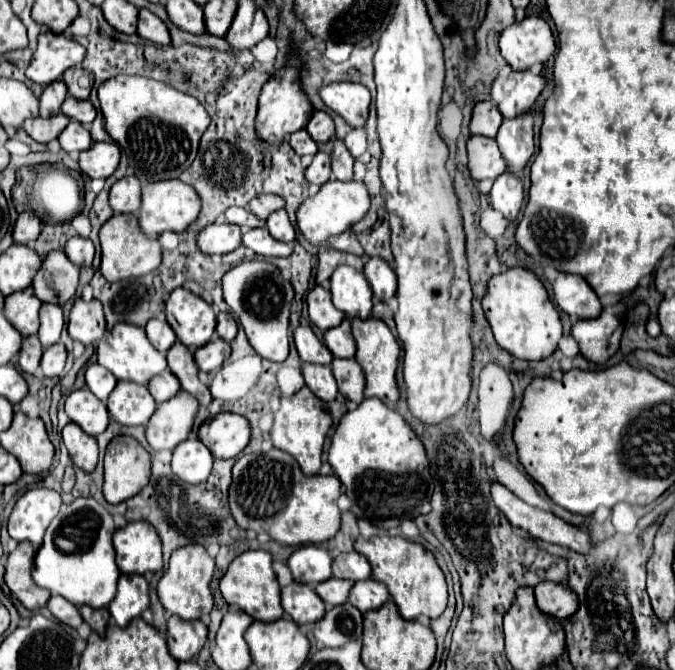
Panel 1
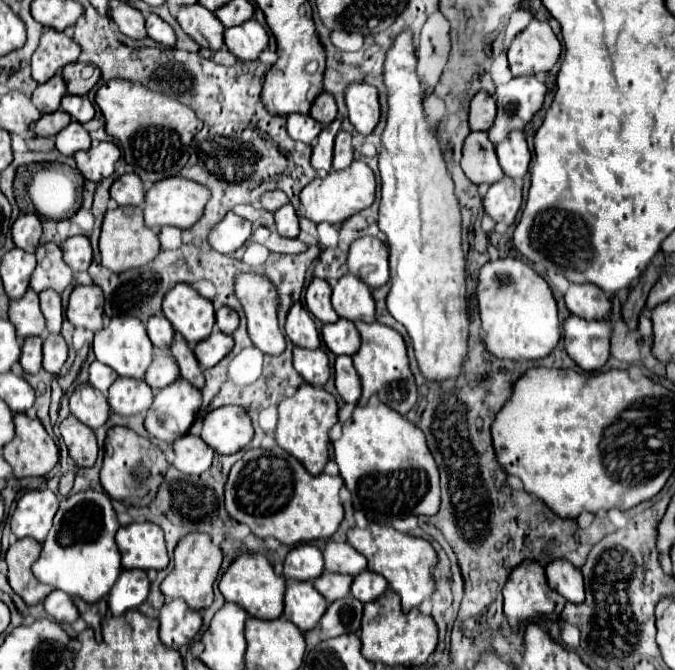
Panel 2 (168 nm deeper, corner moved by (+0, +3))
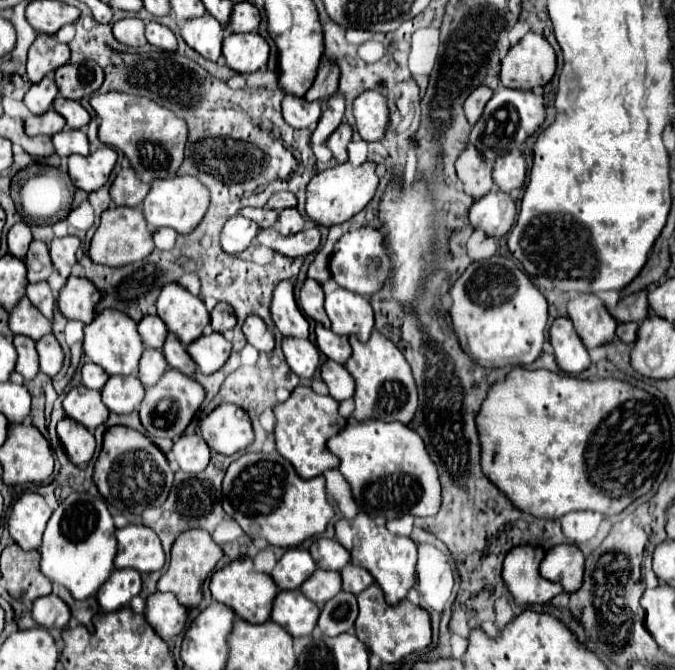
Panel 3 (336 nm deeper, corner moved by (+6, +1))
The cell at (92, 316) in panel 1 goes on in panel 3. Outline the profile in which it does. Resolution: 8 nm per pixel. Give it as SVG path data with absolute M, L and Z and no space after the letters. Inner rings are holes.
M75 275L67 279L57 297L59 311L67 319L77 319L83 323L91 323L91 319L95 317L97 301L99 301L99 291L95 289L95 285L89 279Z

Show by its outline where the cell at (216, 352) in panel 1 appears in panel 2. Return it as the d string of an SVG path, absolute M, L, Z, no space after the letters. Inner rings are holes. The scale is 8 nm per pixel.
M215 329L205 341L195 347L195 357L203 369L215 367L233 349L233 337Z

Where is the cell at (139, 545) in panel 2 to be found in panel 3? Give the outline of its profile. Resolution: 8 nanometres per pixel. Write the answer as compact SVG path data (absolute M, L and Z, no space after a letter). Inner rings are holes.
M127 525L115 531L119 541L115 567L131 567L141 573L159 571L165 565L165 553L159 537L145 525Z

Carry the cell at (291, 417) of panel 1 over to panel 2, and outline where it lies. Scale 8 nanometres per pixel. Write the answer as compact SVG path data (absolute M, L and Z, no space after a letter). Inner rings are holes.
M303 383L295 395L279 403L279 423L275 431L277 445L297 457L313 475L323 473L329 459L329 429L337 423L337 401L323 387Z

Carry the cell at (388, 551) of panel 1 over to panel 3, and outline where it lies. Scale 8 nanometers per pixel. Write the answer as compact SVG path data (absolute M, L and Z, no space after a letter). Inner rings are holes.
M359 513L353 519L339 519L335 523L337 541L351 553L351 563L365 567L375 583L383 589L387 603L395 605L407 597L407 591L415 583L415 563L417 563L417 547L409 537L399 537L387 531L387 527L377 525L369 515Z

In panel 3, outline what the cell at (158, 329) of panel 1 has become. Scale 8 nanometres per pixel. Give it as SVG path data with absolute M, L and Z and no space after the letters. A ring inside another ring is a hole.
M147 315L139 321L139 335L143 339L143 345L161 349L167 339L167 325L161 321L159 315Z

